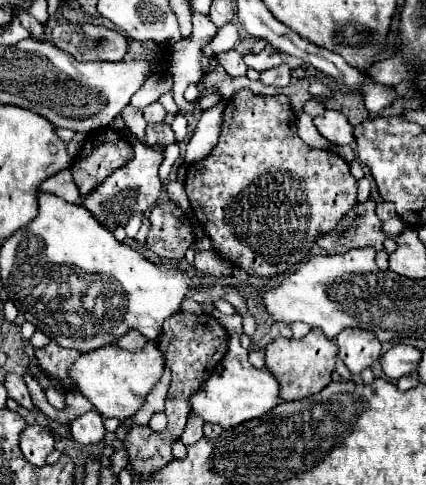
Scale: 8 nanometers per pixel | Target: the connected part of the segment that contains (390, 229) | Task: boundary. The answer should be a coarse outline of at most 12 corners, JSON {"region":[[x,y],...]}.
{"region":[[402,219],[384,221],[384,233],[394,239],[404,231]]}

